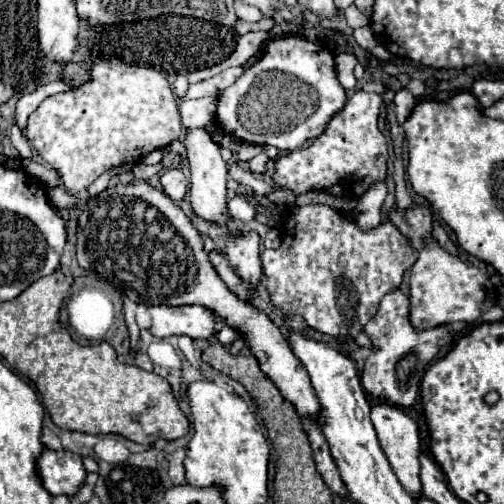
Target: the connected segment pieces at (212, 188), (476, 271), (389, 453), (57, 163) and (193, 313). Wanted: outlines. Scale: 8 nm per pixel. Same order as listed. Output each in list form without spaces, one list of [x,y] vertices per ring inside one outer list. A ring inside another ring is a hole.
[[[204,128],[190,130],[186,134],[186,146],[188,146],[188,162],[190,162],[190,192],[188,192],[190,206],[198,218],[226,228],[232,220],[228,212],[228,188],[226,188],[228,164],[222,160],[220,148],[212,142],[210,134]]]
[[[434,236],[424,240],[424,248],[418,254],[410,270],[410,322],[418,330],[428,330],[440,324],[452,322],[474,322],[482,316],[486,304],[486,284],[492,284],[489,277],[474,264],[460,260],[444,252]]]
[[[380,402],[380,404],[374,404],[372,406],[372,424],[376,428],[376,434],[378,434],[378,440],[380,440],[380,446],[394,470],[394,474],[398,476],[400,484],[410,492],[410,496],[420,496],[422,494],[422,488],[420,488],[420,478],[418,478],[418,472],[420,472],[420,464],[418,464],[418,456],[420,456],[420,438],[418,438],[418,426],[416,422],[398,406],[394,404],[386,404],[386,402]]]
[[[98,60],[92,64],[92,82],[86,82],[72,92],[48,96],[28,118],[24,136],[30,146],[60,174],[64,186],[72,194],[84,192],[102,172],[124,162],[140,160],[152,150],[160,150],[182,136],[182,122],[176,96],[166,76],[154,68],[128,66],[122,60]]]
[[[150,306],[152,316],[150,334],[166,338],[172,334],[186,334],[194,340],[212,338],[214,330],[220,330],[224,322],[202,306]]]

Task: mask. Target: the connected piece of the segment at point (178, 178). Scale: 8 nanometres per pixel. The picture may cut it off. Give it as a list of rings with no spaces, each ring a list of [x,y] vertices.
[[[178,168],[164,172],[160,178],[160,184],[162,184],[162,190],[166,192],[166,196],[170,196],[176,202],[180,202],[188,192],[188,178]]]

